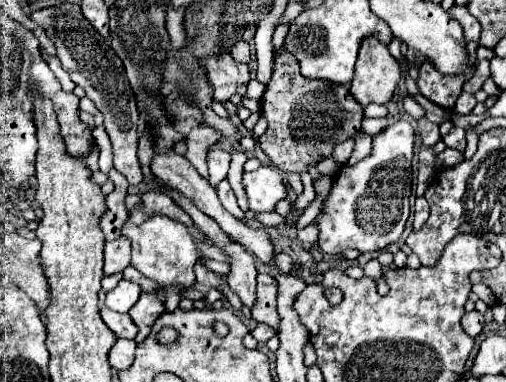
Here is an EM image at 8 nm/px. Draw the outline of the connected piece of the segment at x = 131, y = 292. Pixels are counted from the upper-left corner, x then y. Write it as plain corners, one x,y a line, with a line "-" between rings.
120,280
114,290
106,294
104,306
114,310
114,312
128,312
140,296
140,286
130,282
130,280

